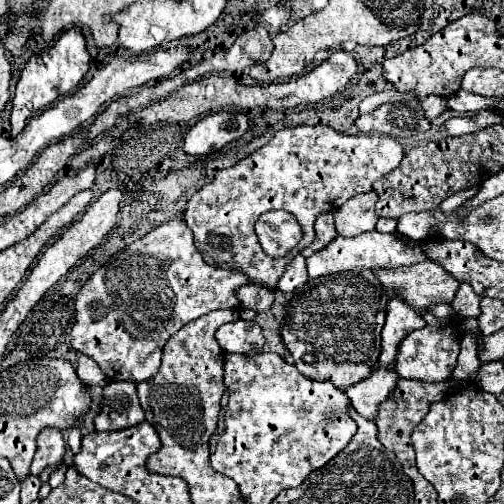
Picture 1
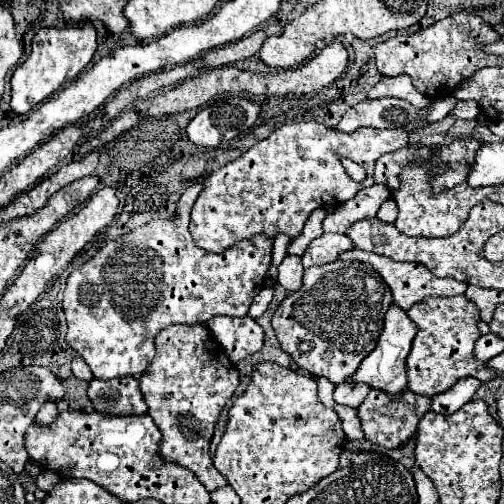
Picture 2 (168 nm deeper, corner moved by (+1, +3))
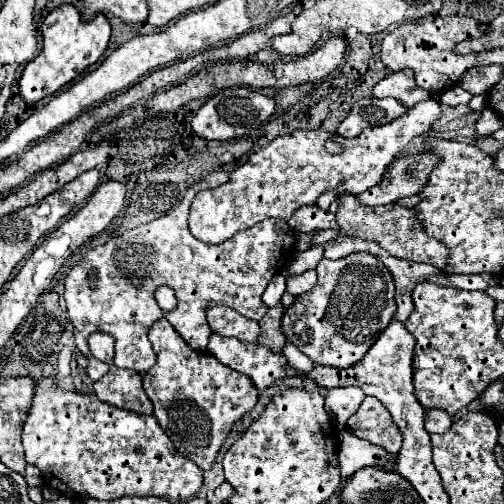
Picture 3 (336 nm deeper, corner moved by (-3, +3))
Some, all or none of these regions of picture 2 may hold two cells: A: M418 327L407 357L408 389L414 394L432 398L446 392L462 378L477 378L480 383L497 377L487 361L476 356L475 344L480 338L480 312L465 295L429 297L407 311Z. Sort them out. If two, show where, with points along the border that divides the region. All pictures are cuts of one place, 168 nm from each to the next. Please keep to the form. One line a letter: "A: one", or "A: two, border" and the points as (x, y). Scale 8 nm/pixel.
A: one

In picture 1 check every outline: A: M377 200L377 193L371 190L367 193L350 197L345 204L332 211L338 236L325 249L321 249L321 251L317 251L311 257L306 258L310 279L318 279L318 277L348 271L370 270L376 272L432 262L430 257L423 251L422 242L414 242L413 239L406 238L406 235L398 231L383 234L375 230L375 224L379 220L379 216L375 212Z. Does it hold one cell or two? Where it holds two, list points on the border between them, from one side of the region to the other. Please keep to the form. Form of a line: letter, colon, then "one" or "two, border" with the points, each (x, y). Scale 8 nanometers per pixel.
A: two, border (374, 230), (350, 237), (338, 236)

